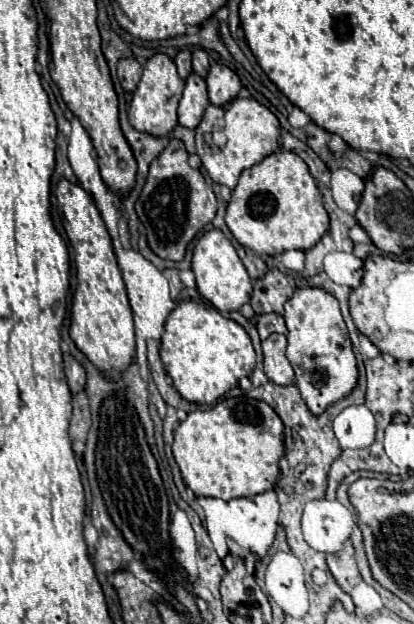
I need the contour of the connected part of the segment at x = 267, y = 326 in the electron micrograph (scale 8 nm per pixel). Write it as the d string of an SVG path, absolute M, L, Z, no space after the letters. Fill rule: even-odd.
M266 313L266 315L258 317L258 333L260 333L260 339L266 339L272 333L288 335L284 319L280 315L276 315L276 313Z

